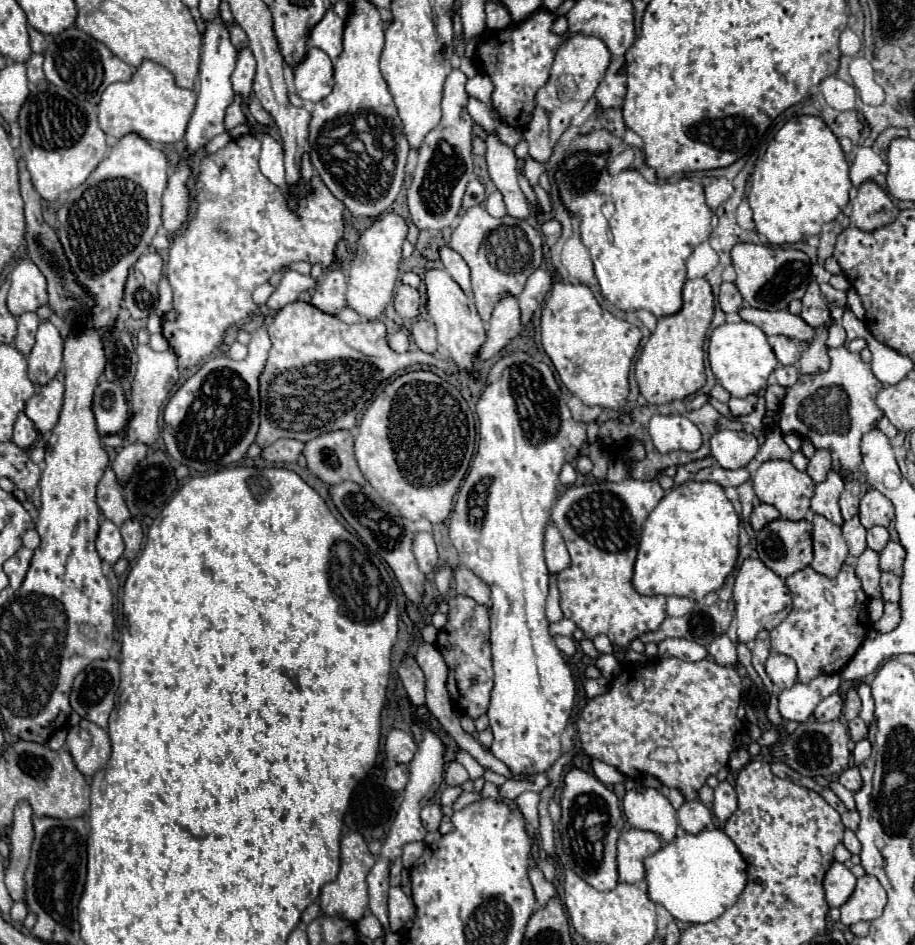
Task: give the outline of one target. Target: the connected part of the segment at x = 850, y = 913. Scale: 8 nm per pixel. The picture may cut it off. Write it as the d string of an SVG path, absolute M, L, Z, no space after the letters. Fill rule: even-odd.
M865 874L857 880L855 892L851 898L841 906L841 922L851 926L855 922L873 922L883 914L887 902L887 894L875 876Z

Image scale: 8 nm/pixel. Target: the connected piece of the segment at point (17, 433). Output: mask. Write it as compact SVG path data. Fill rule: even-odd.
M25 412L19 414L17 422L15 422L15 430L13 430L13 442L19 444L19 448L29 448L33 446L33 442L37 440L39 432L35 428L35 424L27 418Z

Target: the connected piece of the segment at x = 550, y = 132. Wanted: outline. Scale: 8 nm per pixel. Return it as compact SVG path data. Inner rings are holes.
M573 36L557 50L551 68L551 78L537 92L535 116L531 118L527 132L523 132L525 140L529 142L529 156L533 160L545 162L551 158L553 146L557 144L559 136L569 126L571 118L581 112L581 108L587 104L587 100L593 96L595 88L603 80L605 70L609 66L609 58L611 54L607 52L607 46L601 40L595 40L595 36Z

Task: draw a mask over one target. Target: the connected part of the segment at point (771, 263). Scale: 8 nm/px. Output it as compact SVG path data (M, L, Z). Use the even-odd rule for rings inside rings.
M737 244L731 252L737 272L735 286L743 294L745 302L761 310L787 310L791 300L801 300L811 282L811 262L805 252L779 246Z

